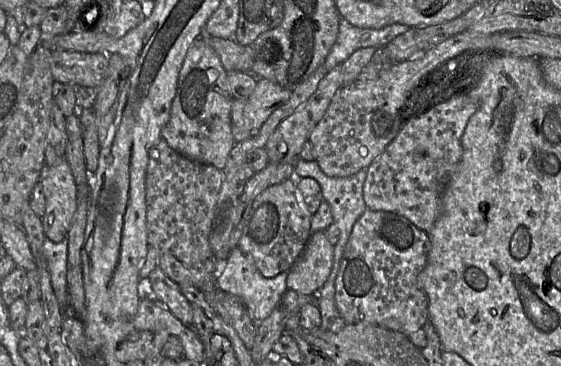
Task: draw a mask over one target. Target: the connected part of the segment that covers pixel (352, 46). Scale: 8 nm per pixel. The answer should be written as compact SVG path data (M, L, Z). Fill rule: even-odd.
M341 17L337 39L324 62L327 73L342 65L356 50L366 47L383 48L409 29L409 26L398 23L381 29L359 28Z

